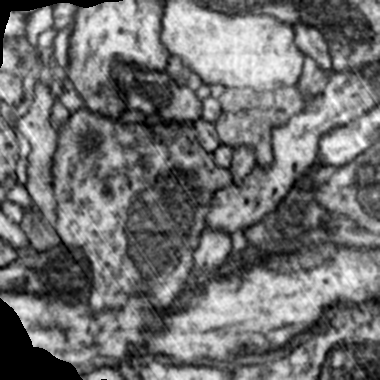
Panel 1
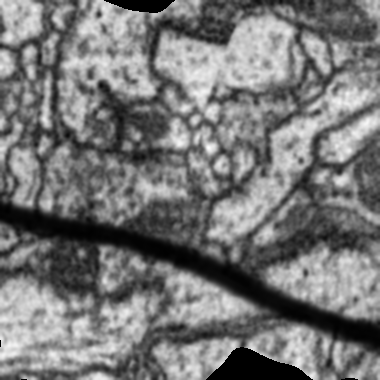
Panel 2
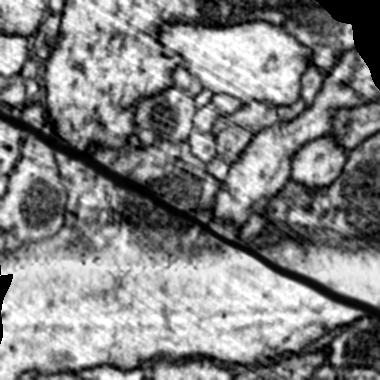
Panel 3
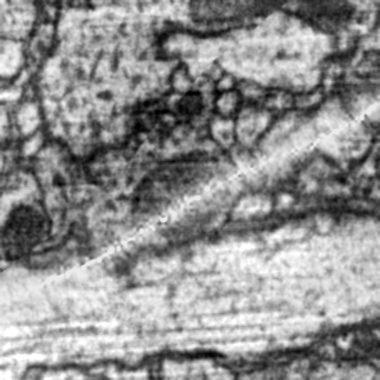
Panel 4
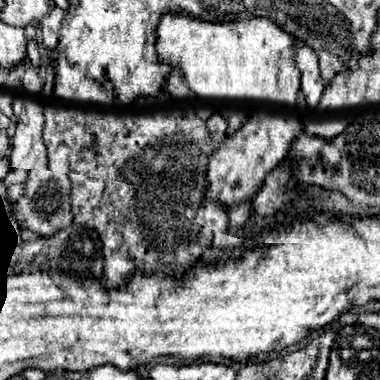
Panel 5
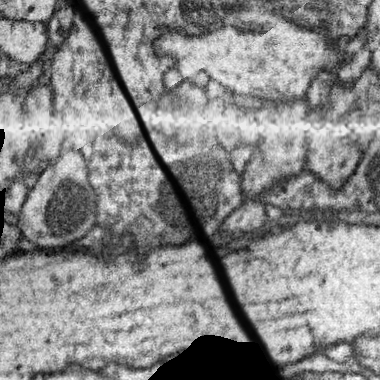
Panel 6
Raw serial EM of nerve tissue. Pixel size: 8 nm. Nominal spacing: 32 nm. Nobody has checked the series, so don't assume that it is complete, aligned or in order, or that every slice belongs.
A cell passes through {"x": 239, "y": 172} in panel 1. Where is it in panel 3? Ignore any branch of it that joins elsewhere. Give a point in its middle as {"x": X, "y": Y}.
{"x": 232, "y": 140}

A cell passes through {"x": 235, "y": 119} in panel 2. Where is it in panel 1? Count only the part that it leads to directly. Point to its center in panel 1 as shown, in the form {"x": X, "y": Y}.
{"x": 248, "y": 116}

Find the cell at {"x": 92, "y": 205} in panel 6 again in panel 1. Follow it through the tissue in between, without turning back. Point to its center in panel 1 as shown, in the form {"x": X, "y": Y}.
{"x": 39, "y": 224}

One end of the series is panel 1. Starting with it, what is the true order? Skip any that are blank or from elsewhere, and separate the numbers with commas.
1, 2, 5, 3, 4, 6

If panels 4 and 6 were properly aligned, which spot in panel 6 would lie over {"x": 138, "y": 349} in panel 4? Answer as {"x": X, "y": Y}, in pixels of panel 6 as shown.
{"x": 152, "y": 348}

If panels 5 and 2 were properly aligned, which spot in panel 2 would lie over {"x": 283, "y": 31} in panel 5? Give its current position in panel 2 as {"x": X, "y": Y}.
{"x": 294, "y": 24}

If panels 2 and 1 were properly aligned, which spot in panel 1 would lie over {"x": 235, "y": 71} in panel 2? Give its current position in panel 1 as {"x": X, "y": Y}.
{"x": 235, "y": 70}

